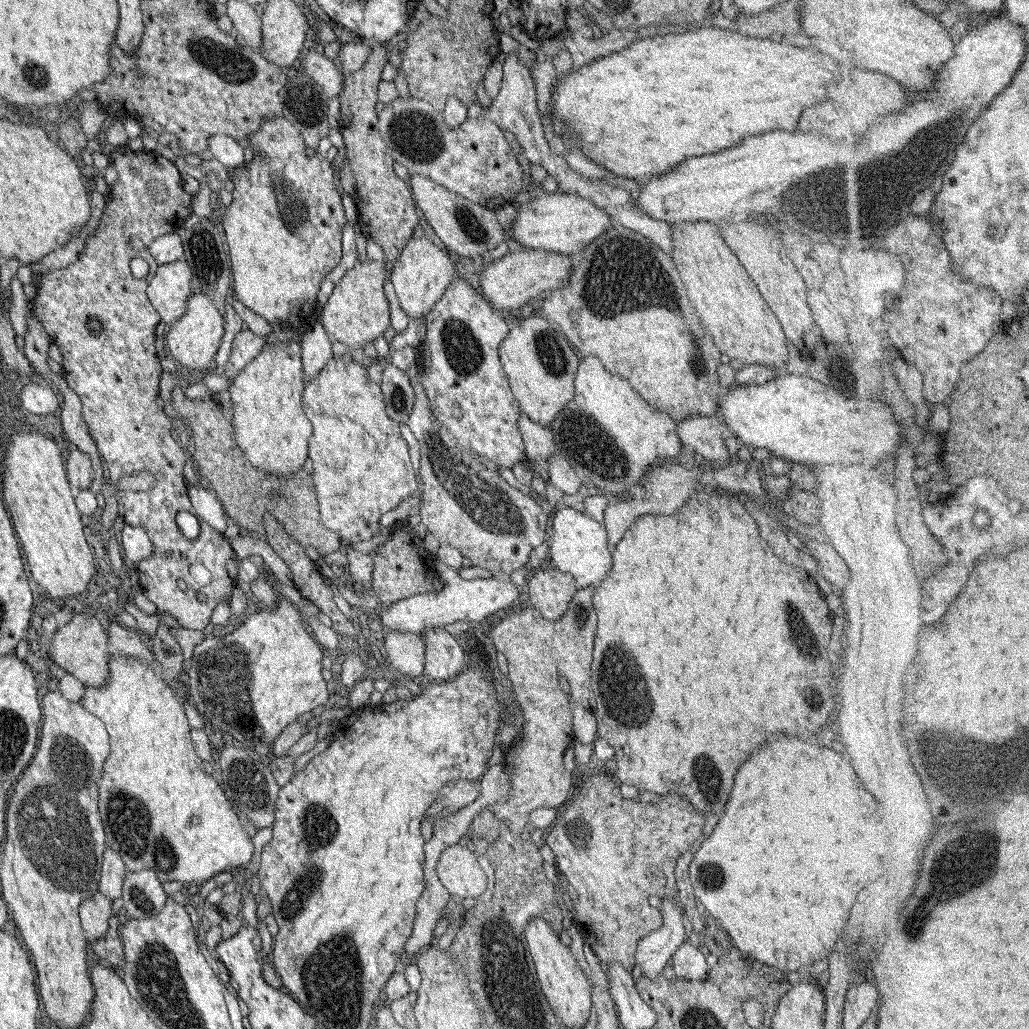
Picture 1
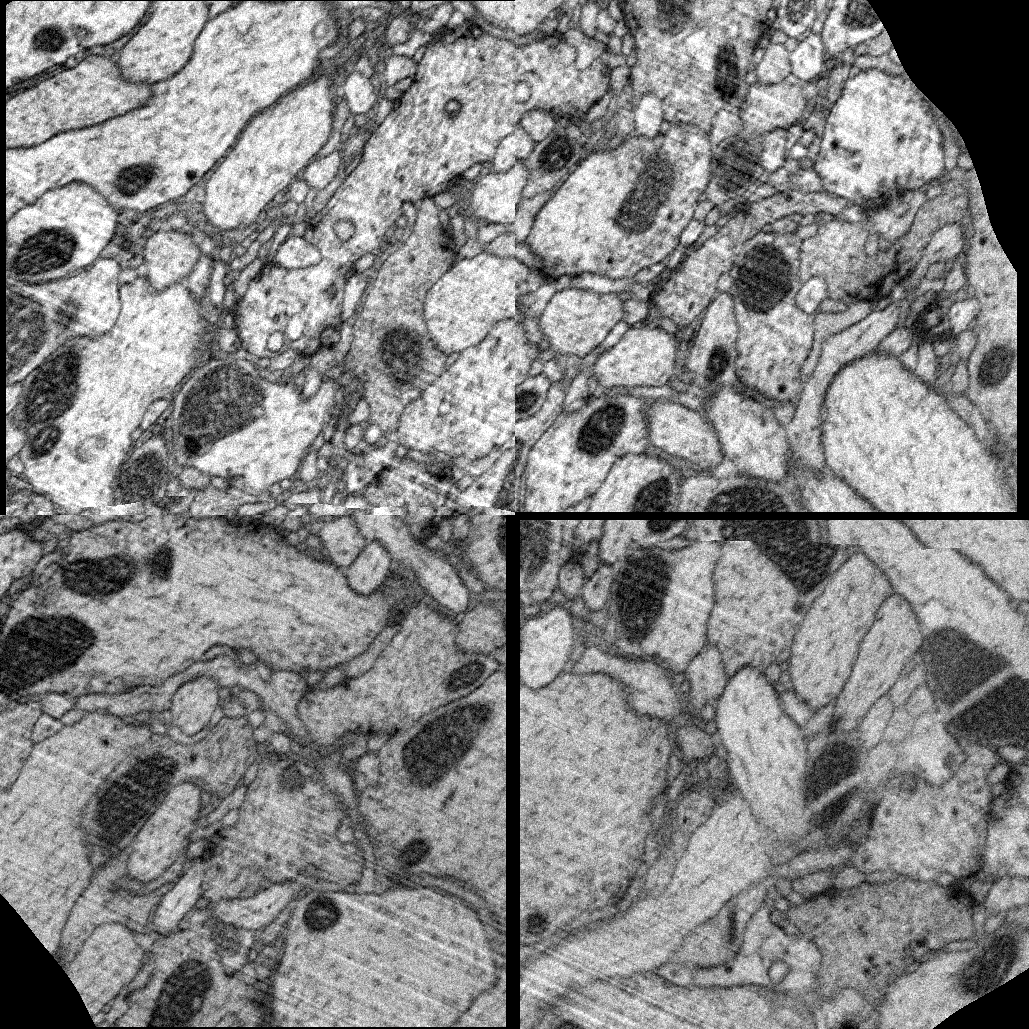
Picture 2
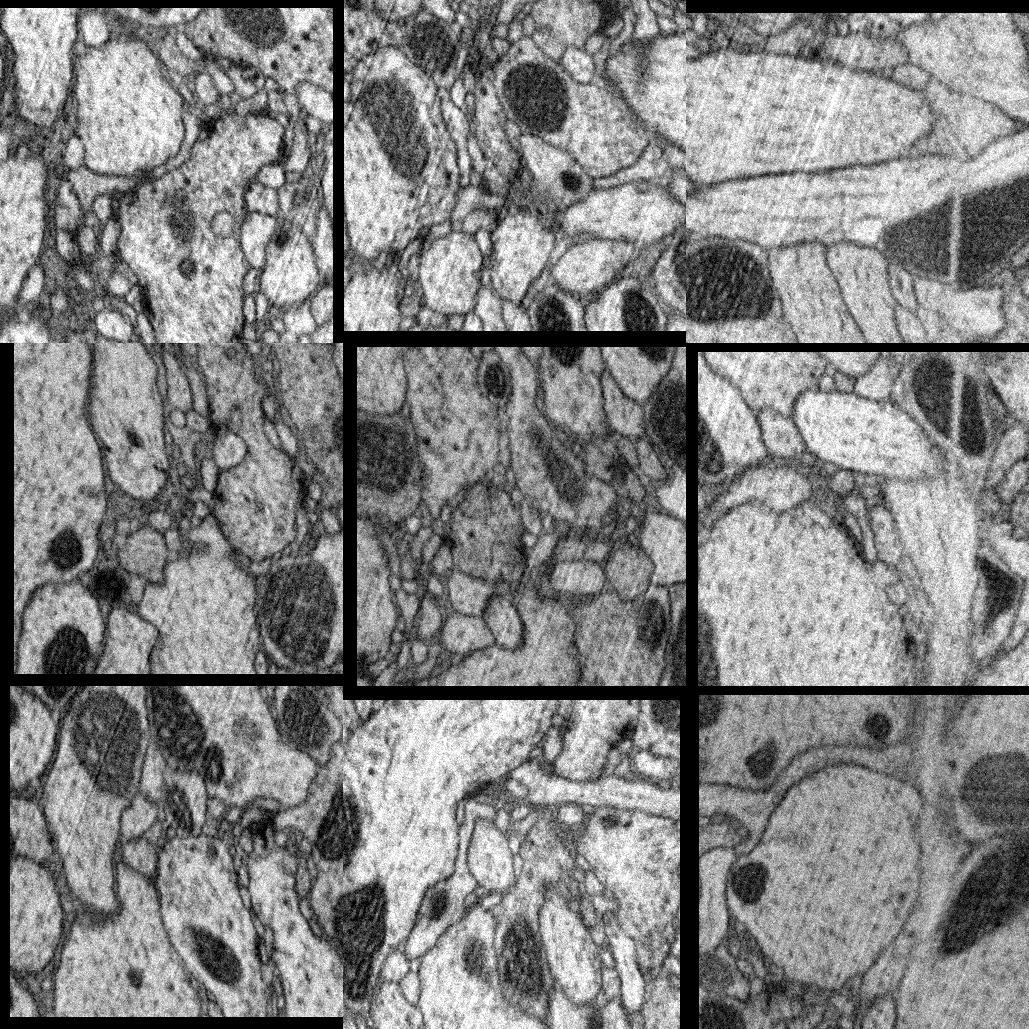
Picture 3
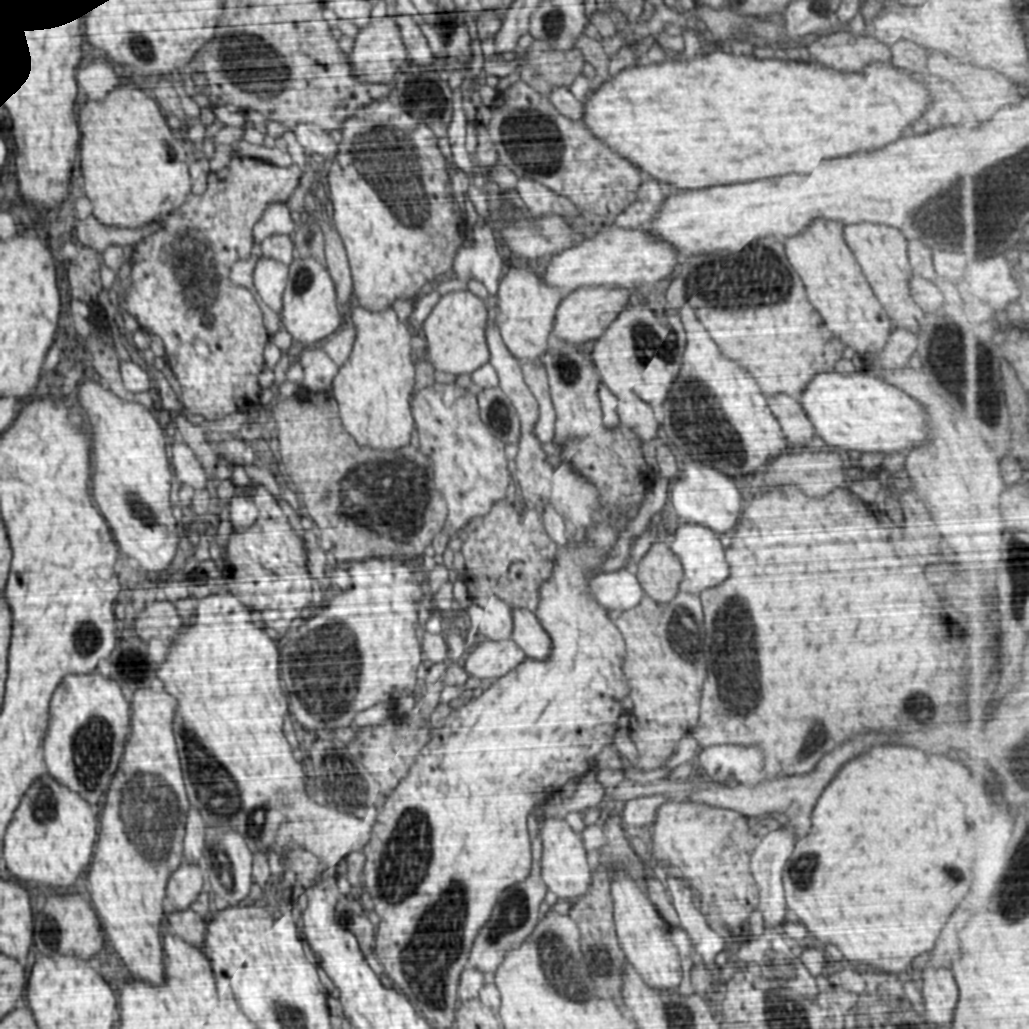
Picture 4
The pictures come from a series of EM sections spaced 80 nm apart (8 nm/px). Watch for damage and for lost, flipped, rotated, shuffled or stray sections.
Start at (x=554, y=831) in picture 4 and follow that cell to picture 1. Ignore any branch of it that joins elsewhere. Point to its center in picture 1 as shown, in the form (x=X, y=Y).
(x=459, y=871)

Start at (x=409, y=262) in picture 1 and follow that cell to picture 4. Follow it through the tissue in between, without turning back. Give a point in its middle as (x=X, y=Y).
(x=526, y=307)

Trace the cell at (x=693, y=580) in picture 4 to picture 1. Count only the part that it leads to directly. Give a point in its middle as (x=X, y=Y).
(x=581, y=546)

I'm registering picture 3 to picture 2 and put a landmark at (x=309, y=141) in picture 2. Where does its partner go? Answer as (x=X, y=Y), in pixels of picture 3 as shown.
(x=143, y=377)

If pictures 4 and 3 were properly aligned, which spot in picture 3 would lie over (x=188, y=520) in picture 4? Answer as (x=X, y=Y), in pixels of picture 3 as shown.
(x=179, y=447)

